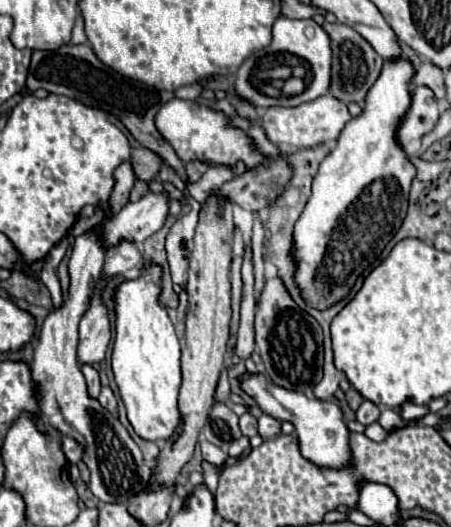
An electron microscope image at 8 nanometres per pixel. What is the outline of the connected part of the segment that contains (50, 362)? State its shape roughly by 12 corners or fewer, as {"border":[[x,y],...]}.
{"border":[[93,228],[73,242],[71,288],[31,364],[51,428],[83,446],[89,488],[125,504],[153,468],[87,392],[77,324],[103,270]]}

